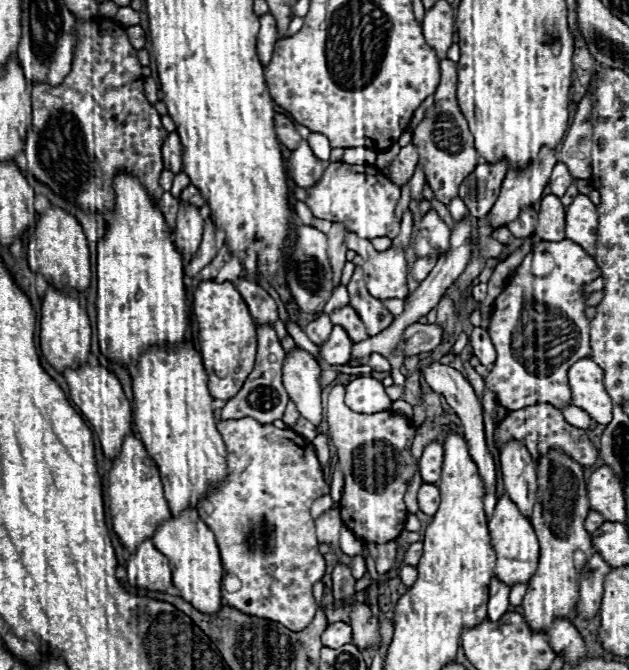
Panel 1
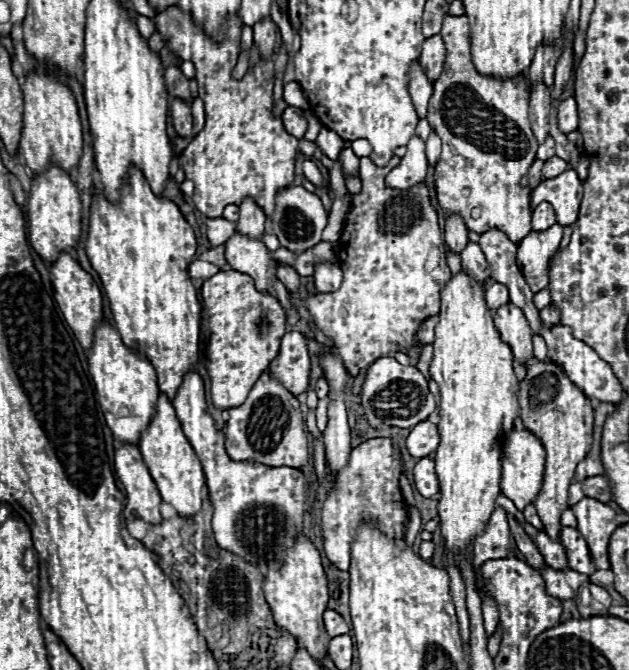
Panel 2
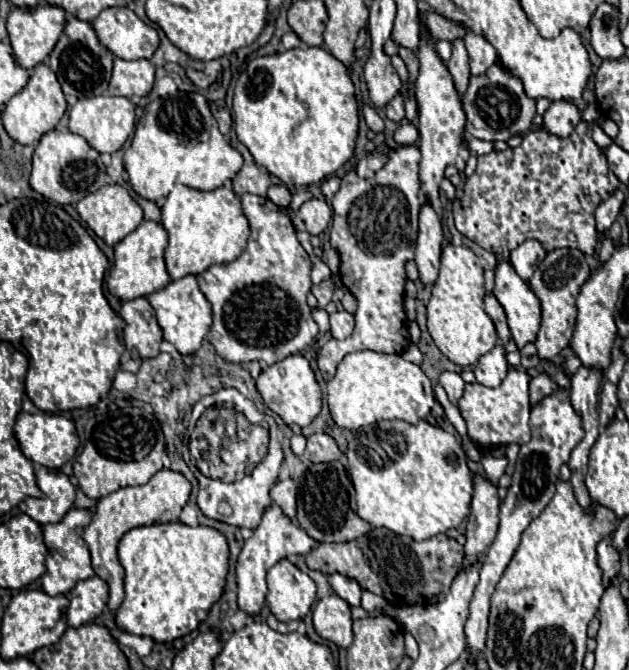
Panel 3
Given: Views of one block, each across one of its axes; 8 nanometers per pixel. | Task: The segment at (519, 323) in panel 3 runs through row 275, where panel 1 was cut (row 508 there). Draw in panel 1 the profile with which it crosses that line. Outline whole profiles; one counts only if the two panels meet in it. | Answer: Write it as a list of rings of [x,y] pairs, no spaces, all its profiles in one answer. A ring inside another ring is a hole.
[[[502,496],[496,504],[492,518],[488,520],[488,528],[490,528],[490,540],[494,546],[494,552],[498,556],[496,568],[494,568],[496,578],[508,586],[528,584],[530,578],[534,576],[536,568],[538,568],[538,554],[540,554],[538,552],[538,540],[536,540],[532,524],[518,512],[516,504],[510,502],[508,496]]]

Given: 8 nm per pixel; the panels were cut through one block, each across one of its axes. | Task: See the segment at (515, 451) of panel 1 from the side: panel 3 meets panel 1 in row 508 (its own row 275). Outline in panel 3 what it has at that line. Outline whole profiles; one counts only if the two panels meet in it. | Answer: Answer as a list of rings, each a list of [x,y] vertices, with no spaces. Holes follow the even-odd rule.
[[[526,240],[510,254],[510,262],[522,280],[530,280],[538,264],[544,260],[544,256],[546,256],[546,250],[538,240]]]

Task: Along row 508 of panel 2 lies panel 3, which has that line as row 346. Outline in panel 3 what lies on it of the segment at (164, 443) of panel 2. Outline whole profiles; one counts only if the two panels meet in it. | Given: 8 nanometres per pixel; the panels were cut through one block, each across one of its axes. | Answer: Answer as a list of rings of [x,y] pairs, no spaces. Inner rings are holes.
[[[184,276],[180,280],[172,280],[164,288],[160,288],[160,292],[152,292],[152,296],[146,298],[156,310],[156,318],[164,332],[164,340],[172,342],[180,354],[196,352],[206,332],[212,326],[212,306],[208,304],[206,296],[200,292],[196,276]]]

